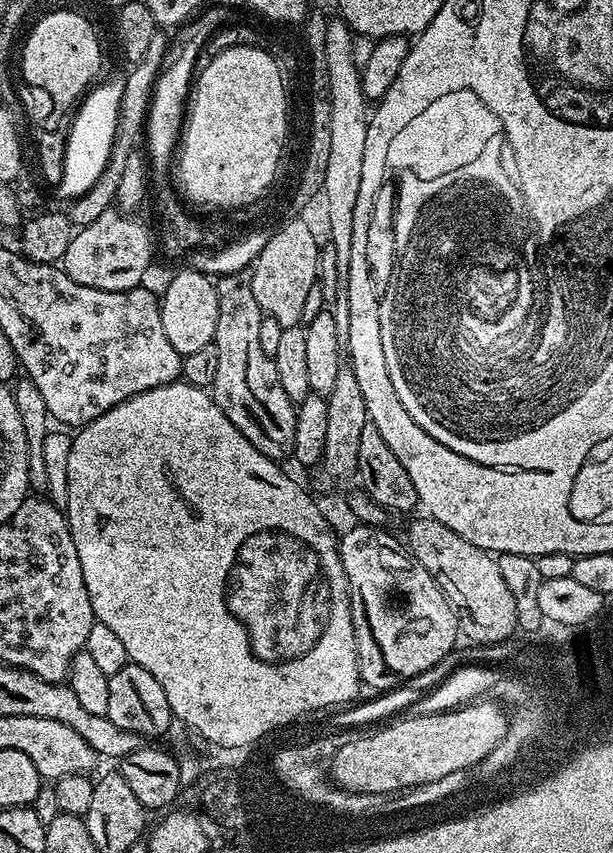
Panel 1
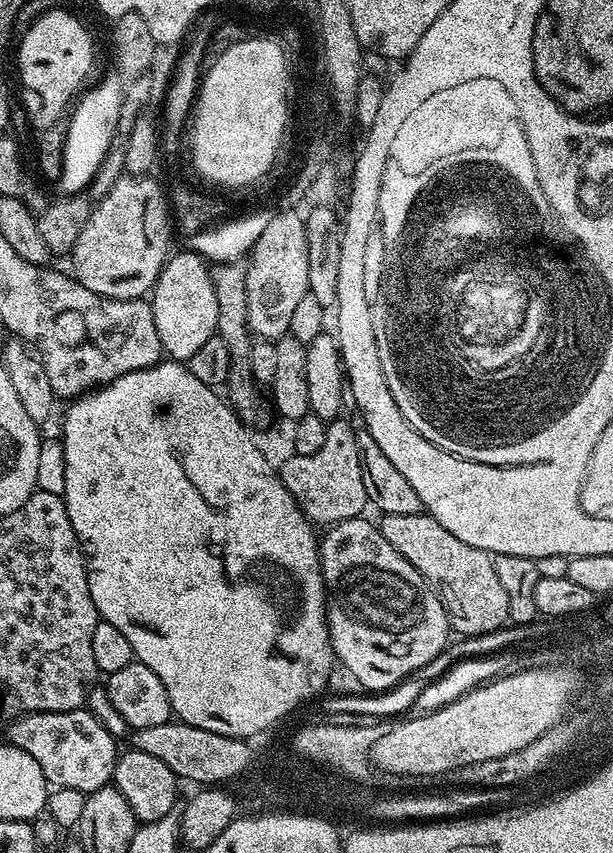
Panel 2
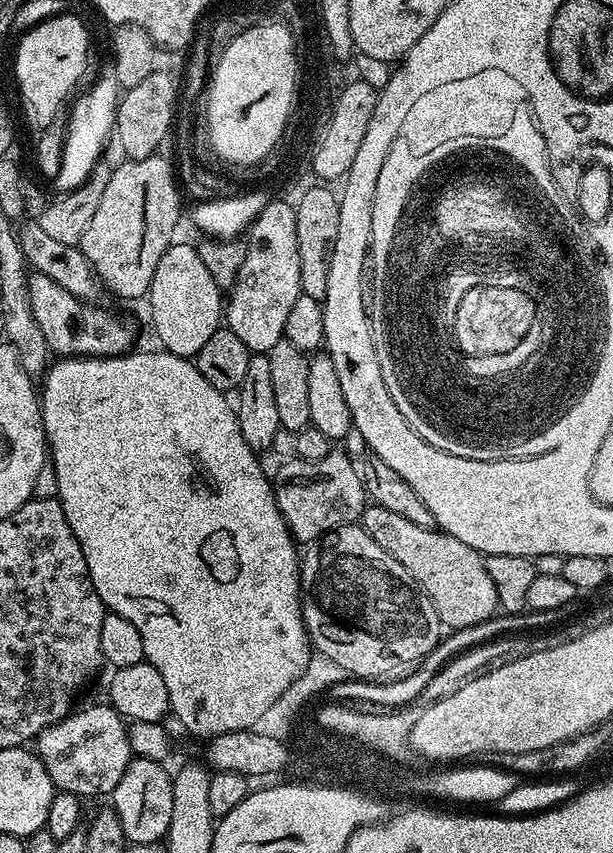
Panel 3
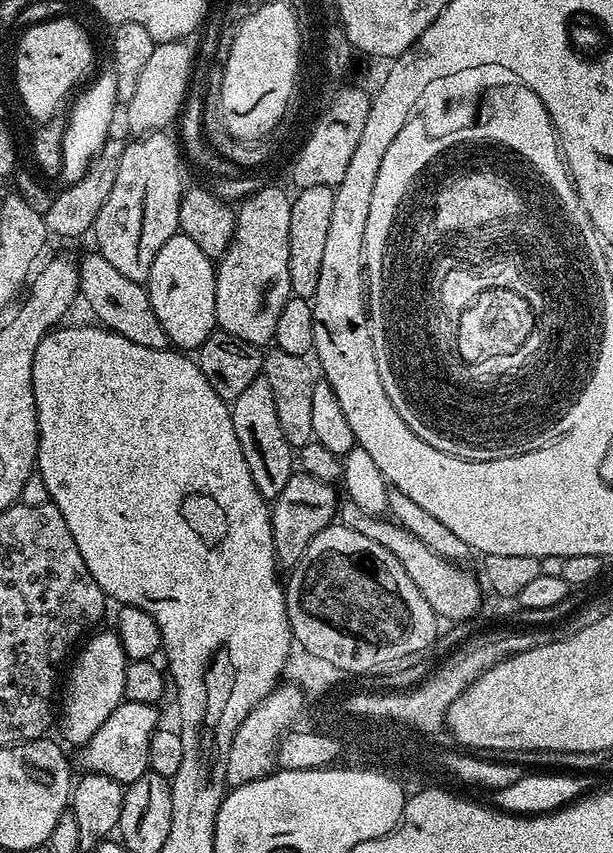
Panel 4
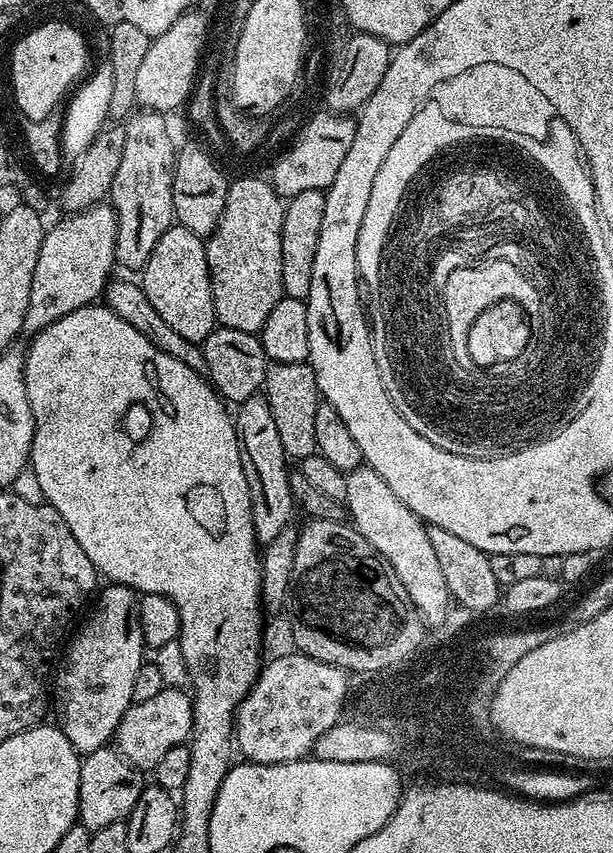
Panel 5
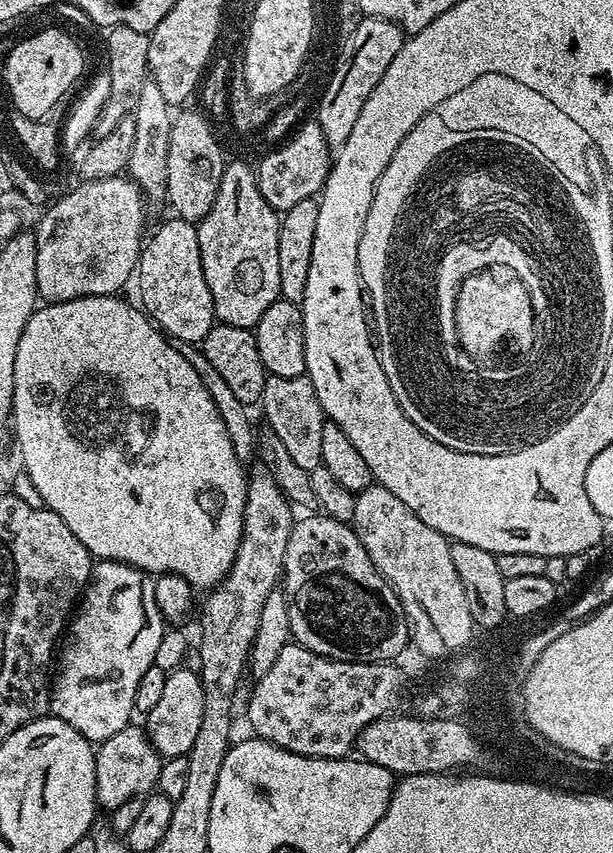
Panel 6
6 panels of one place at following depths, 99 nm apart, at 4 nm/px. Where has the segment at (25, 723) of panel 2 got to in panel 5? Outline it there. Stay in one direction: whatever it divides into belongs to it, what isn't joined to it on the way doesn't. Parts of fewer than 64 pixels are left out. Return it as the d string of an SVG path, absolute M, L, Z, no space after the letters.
M165 686L147 702L132 704L116 727L115 747L135 768L154 770L169 750L185 743L192 734L192 696Z

